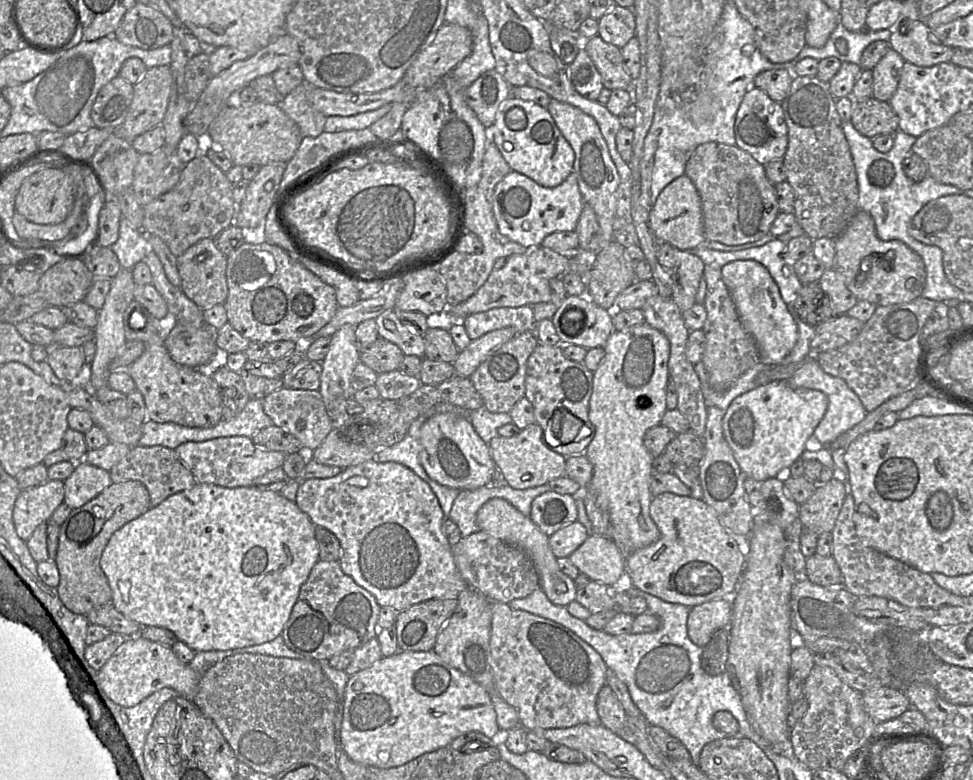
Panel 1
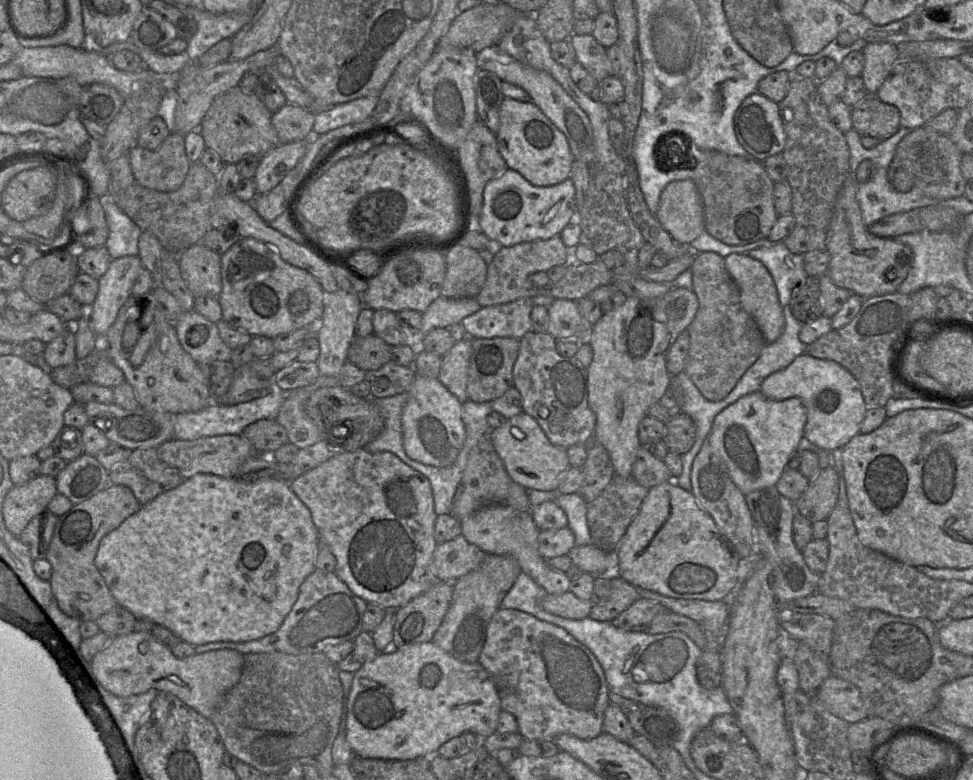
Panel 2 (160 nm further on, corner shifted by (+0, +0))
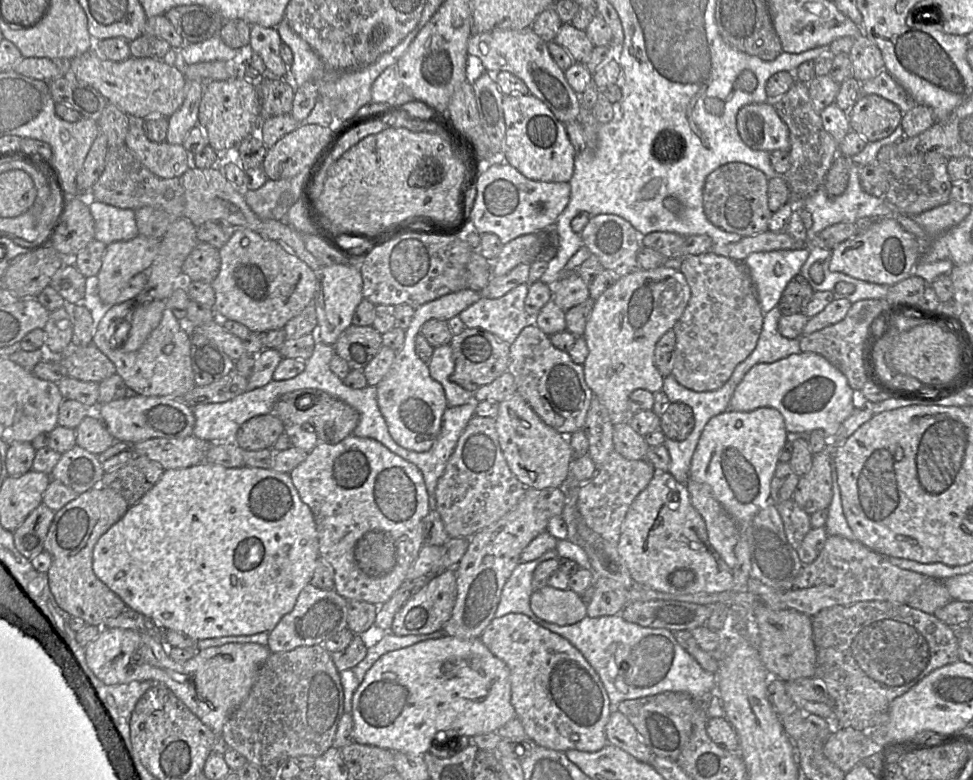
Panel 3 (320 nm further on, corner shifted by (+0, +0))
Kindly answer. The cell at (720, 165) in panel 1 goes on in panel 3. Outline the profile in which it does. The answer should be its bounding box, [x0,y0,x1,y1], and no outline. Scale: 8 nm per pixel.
[703,162,772,236]

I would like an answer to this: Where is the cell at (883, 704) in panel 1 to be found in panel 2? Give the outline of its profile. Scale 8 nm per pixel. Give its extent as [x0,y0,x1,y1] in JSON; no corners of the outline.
[813,675,869,723]

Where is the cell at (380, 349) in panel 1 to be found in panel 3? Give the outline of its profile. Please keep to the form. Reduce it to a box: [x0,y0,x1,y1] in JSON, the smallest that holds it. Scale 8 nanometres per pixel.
[333,324,382,370]

